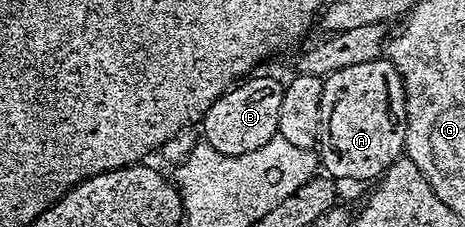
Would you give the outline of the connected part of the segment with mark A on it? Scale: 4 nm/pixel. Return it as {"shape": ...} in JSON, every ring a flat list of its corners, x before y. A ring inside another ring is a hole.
{"shape":[[389,58,344,66,344,70,336,70,325,77,322,85,322,114,324,136,330,139,330,148,321,149,320,164,335,181,377,181,403,155,406,146,406,87,402,84,402,75,397,66]]}

